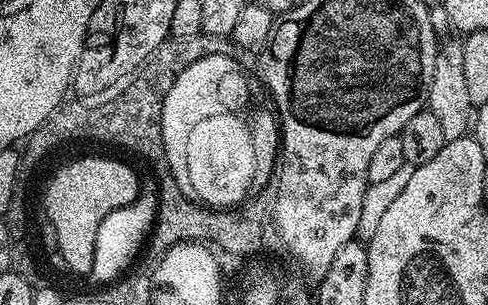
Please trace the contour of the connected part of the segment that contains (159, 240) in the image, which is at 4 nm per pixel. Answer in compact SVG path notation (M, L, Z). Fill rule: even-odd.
M204 33L191 38L171 38L168 36L133 74L124 76L124 80L118 83L115 89L74 96L74 99L71 97L69 100L63 101L62 105L66 108L66 114L62 114L58 107L40 128L34 130L25 139L19 155L19 171L24 174L32 171L50 152L64 146L62 138L66 138L70 143L78 140L78 138L95 138L98 142L115 142L118 146L127 146L128 149L135 150L140 157L147 158L148 161L152 162L154 174L158 177L156 193L158 195L158 211L162 213L162 218L155 216L152 233L144 246L144 254L152 258L151 260L158 260L167 250L172 249L174 245L180 245L182 242L210 244L213 238L218 238L218 215L206 214L206 211L198 210L197 207L186 202L186 199L182 198L182 194L175 189L174 181L171 181L174 174L172 168L169 164L164 164L166 149L162 139L162 113L164 112L166 93L170 91L172 84L176 84L180 72L184 72L184 68L188 68L196 60L207 58L209 54L223 53L227 49L226 44L228 46L226 38L217 38Z

